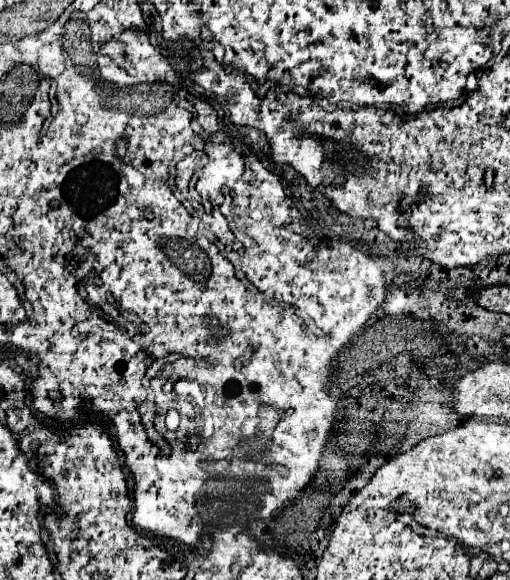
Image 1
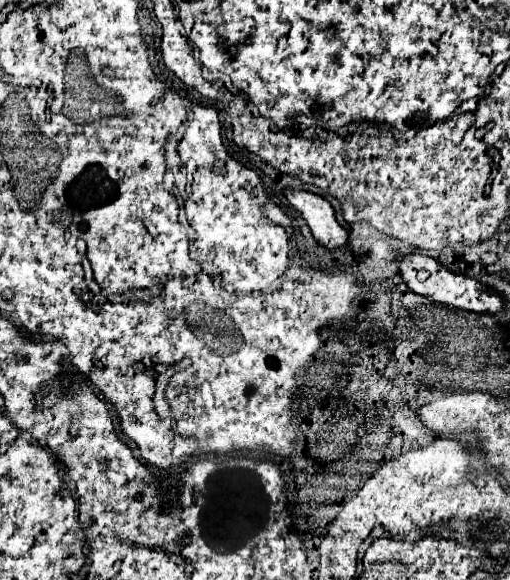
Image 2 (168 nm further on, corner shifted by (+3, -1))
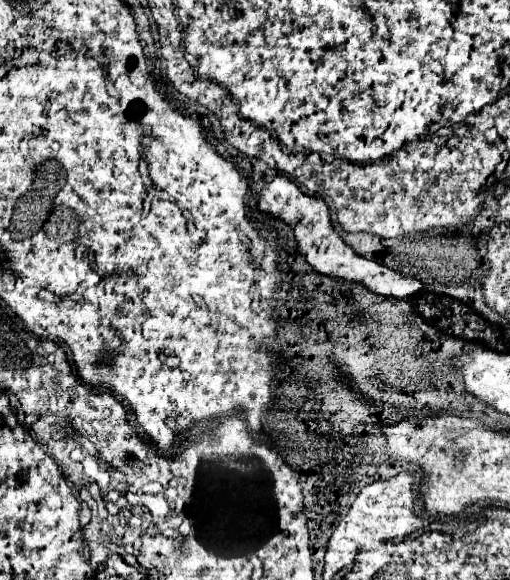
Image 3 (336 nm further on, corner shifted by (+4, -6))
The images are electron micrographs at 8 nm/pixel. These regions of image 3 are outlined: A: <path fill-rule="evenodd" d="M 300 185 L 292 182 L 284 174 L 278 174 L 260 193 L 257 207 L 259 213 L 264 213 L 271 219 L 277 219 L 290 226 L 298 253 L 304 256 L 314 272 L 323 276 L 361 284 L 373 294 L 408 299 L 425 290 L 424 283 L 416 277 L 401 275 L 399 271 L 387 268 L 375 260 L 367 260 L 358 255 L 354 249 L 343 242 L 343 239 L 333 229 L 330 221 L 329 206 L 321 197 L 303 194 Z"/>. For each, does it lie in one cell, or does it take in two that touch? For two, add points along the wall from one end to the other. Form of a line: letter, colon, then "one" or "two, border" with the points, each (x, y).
A: one

